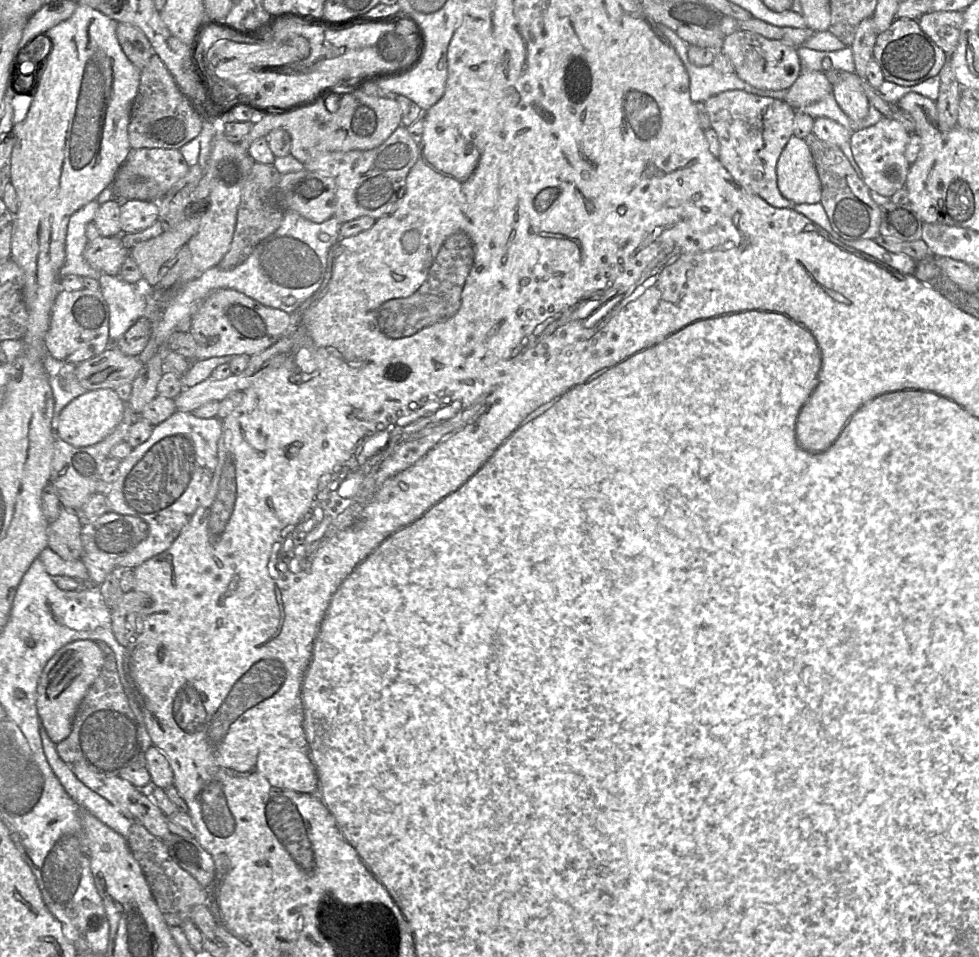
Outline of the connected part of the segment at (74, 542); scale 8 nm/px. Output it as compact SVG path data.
M62 508L58 518L50 522L48 547L65 561L81 560L83 522L78 512Z

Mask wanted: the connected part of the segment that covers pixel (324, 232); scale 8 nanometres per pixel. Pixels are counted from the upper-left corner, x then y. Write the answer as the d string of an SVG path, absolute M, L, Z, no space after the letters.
M97 199L92 200L70 217L65 241L66 257L59 275L61 278L74 274L82 278L93 278L99 282L99 291L109 310L110 341L117 341L141 317L147 317L151 321L151 336L139 360L143 365L154 356L160 347L167 345L171 334L178 331L181 320L192 318L201 301L215 290L232 289L264 306L293 314L321 286L326 272L329 250L339 241L339 229L342 224L335 216L323 223L314 223L298 213L286 209L280 227L261 241L242 264L230 271L224 271L218 266L210 268L199 278L167 293L160 293L129 284L118 276L100 273L85 260L84 250L88 243L85 234L86 225L94 220L99 207Z

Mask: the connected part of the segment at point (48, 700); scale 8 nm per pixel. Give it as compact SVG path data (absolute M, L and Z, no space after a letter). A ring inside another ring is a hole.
M77 640L59 649L42 670L38 684L37 713L50 740L58 744L71 731L77 709L99 676L104 653L94 640Z

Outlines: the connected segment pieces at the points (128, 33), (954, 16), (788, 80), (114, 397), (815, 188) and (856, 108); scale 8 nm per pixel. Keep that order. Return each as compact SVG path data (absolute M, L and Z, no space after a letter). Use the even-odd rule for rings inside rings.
M118 23L116 35L128 59L142 71L154 54L146 35L128 23Z
M963 11L929 12L918 19L923 32L948 56L957 47L963 22Z
M739 30L726 36L721 53L731 60L741 80L759 89L787 90L801 73L801 61L796 47L750 31Z
M113 389L91 390L68 403L61 411L56 434L74 447L87 447L104 440L120 423L125 403Z
M792 135L780 154L776 169L778 188L786 199L795 204L821 201L821 182L805 139Z
M840 81L832 85L832 94L854 125L861 124L869 113L870 102L859 85Z

